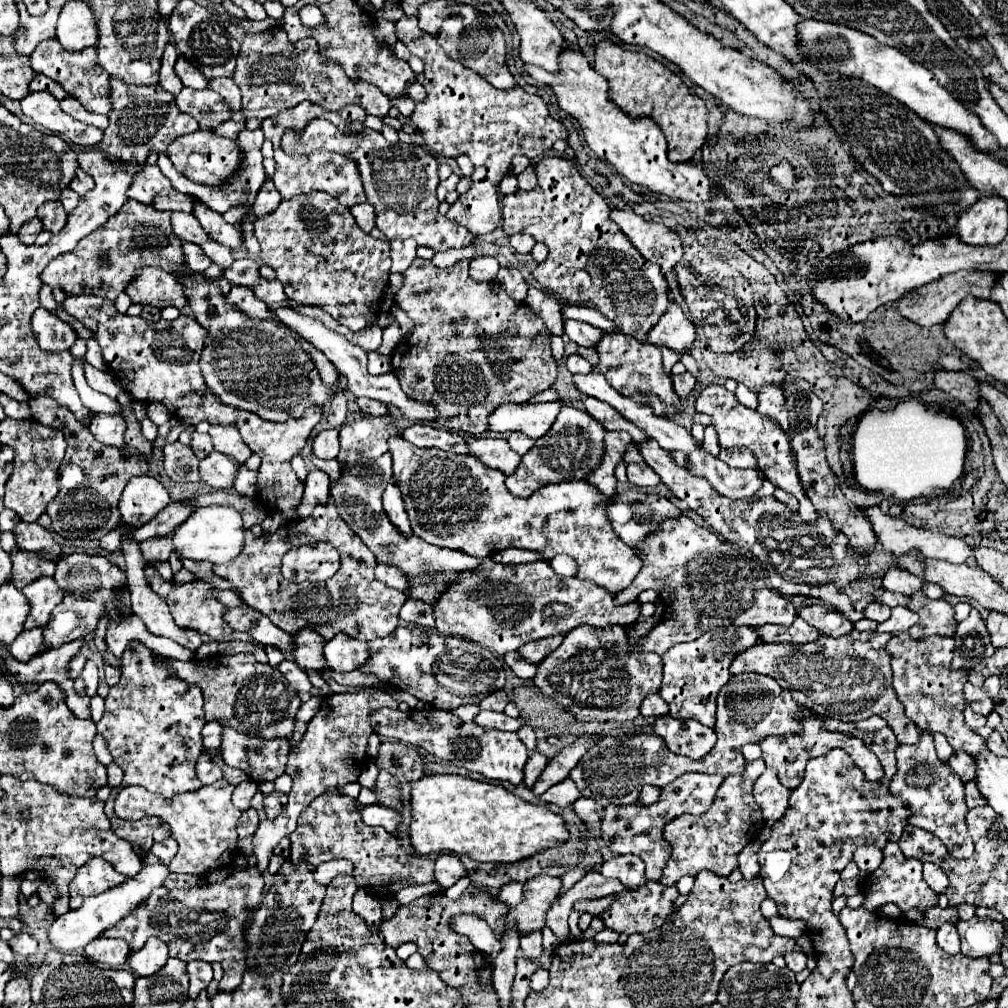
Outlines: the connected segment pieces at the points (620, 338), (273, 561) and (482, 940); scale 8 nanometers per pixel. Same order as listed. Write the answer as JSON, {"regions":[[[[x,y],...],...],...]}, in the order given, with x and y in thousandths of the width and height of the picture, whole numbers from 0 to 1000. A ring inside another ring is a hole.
{"regions":[[[[599,329],[589,345],[593,349],[591,365],[601,373],[609,387],[613,387],[621,395],[627,395],[629,399],[645,403],[649,411],[657,415],[667,415],[671,411],[671,407],[675,405],[675,393],[667,383],[667,371],[659,369],[653,343],[645,343],[645,339],[633,339],[631,335],[617,329]]],[[[327,492],[327,498],[323,498],[323,502],[313,502],[310,512],[302,516],[288,516],[280,520],[272,530],[260,530],[252,534],[252,530],[244,526],[240,550],[236,550],[236,554],[228,556],[226,560],[212,562],[212,567],[220,573],[226,573],[236,585],[236,591],[246,601],[266,611],[276,623],[286,629],[294,629],[304,621],[312,623],[312,617],[321,615],[319,619],[313,619],[313,625],[323,635],[327,635],[335,627],[343,627],[353,635],[371,635],[385,631],[395,621],[395,607],[403,597],[401,587],[385,583],[371,573],[371,563],[371,550],[367,550],[363,540],[337,514],[331,502],[331,494]],[[313,536],[327,538],[335,546],[339,554],[337,565],[327,575],[313,579],[310,583],[310,589],[294,589],[294,579],[286,577],[278,567],[280,552],[292,540],[308,540]]],[[[468,907],[454,909],[448,913],[448,919],[452,925],[464,929],[474,942],[484,946],[484,950],[490,950],[496,944],[494,931],[488,927],[484,917],[480,913],[476,913],[474,909],[468,909]]]]}

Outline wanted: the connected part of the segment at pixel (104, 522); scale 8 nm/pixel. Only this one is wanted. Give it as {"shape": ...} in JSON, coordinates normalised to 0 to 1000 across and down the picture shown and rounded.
{"shape":[[[50,393],[30,395],[28,401],[36,419],[62,427],[67,438],[65,452],[60,460],[60,488],[46,504],[52,514],[52,526],[63,534],[99,536],[119,520],[121,514],[117,508],[117,494],[131,472],[147,470],[145,454],[139,450],[123,452],[119,446],[99,440],[87,427],[93,411],[81,419],[69,407],[58,403],[58,399],[54,399]]]}

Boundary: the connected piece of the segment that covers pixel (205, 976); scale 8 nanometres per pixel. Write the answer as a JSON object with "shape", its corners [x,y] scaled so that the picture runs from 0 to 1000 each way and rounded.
{"shape":[[[200,952],[187,954],[188,980],[186,989],[193,991],[210,972],[210,958]]]}

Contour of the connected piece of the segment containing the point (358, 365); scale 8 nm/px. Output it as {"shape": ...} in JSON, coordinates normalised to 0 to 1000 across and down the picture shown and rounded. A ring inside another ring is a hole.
{"shape":[[[268,304],[268,308],[270,308],[282,321],[290,323],[300,335],[304,335],[308,341],[312,341],[315,347],[319,347],[319,349],[325,353],[327,359],[333,361],[337,373],[341,373],[343,379],[345,379],[345,387],[347,387],[353,395],[365,393],[365,395],[371,395],[371,397],[375,397],[375,399],[389,401],[389,403],[393,403],[393,405],[399,409],[399,413],[401,413],[403,417],[413,417],[413,419],[419,417],[419,419],[423,419],[425,423],[433,423],[431,415],[435,415],[435,407],[431,407],[431,403],[423,403],[423,399],[407,399],[407,395],[403,395],[401,387],[397,385],[397,379],[395,379],[395,375],[391,373],[391,369],[383,369],[383,371],[377,371],[377,373],[369,373],[369,371],[363,367],[363,349],[361,349],[357,343],[347,341],[347,339],[345,339],[341,333],[337,333],[335,329],[325,327],[325,325],[319,323],[315,317],[310,317],[310,315],[306,315],[306,313],[300,313],[300,312],[296,312],[294,308],[288,308],[288,306],[284,306],[284,304]]]}

